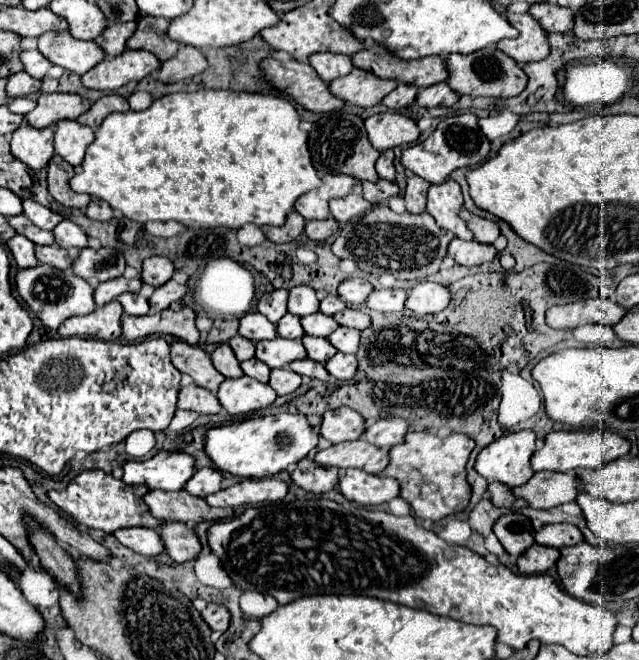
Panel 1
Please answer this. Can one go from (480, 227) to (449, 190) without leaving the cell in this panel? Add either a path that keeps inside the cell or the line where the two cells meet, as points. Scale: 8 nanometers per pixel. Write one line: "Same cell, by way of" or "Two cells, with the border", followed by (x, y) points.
Two cells, with the border (464, 207), (462, 207), (462, 210), (458, 213), (458, 215), (459, 218), (463, 220), (463, 222), (467, 225), (467, 228), (471, 230), (473, 240)

